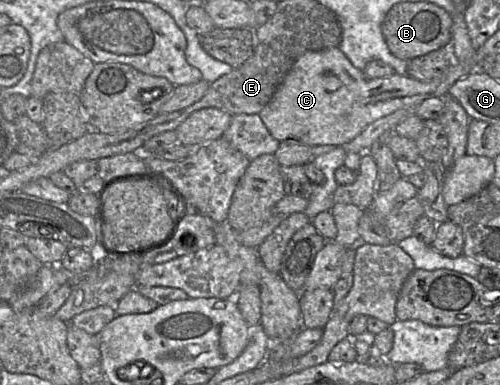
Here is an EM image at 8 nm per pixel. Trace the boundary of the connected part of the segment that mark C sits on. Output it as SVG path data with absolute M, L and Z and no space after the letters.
M339 47L308 51L296 60L258 115L270 134L280 142L293 139L311 147L342 146L382 117L400 109L416 107L425 99L448 94L456 81L471 72L469 64L457 63L442 77L430 81L420 81L396 72L387 77L368 79Z

